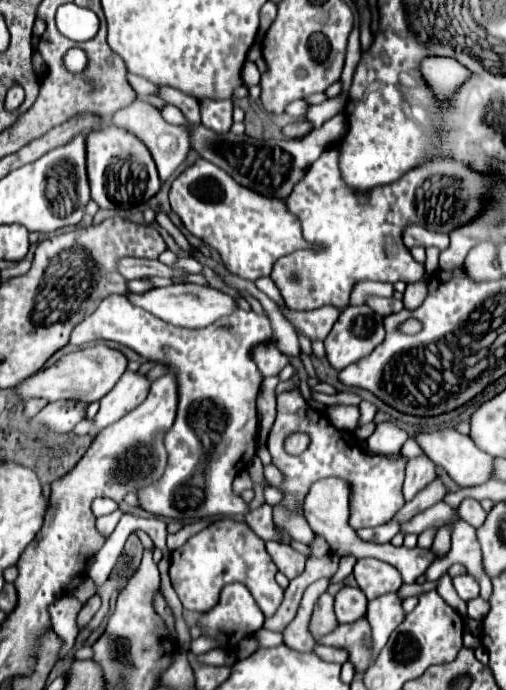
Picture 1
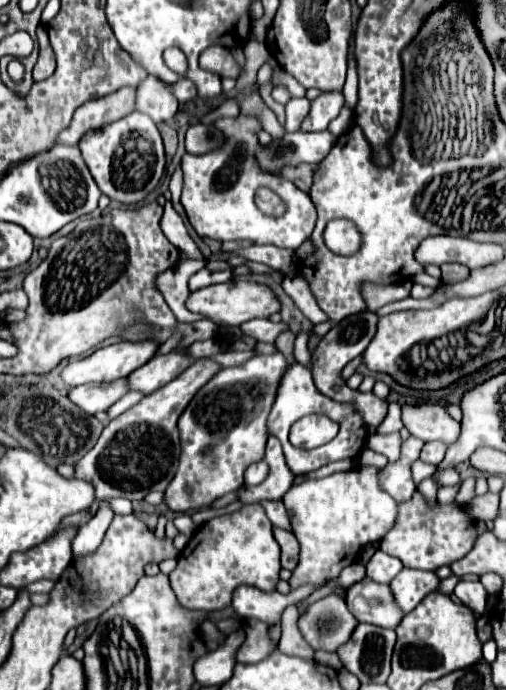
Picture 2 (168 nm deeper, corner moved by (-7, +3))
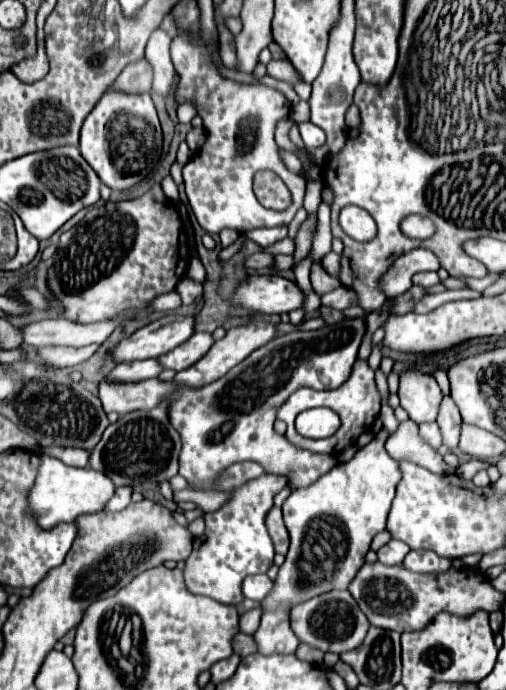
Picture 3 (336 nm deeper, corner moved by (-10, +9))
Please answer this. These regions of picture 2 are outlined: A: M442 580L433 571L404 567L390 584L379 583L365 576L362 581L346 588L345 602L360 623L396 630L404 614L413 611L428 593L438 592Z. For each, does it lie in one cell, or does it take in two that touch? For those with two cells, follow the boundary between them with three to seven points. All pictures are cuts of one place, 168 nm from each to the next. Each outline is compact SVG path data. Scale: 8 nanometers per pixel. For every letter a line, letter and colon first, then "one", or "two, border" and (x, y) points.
A: two, border (390, 584), (394, 601), (403, 614)

